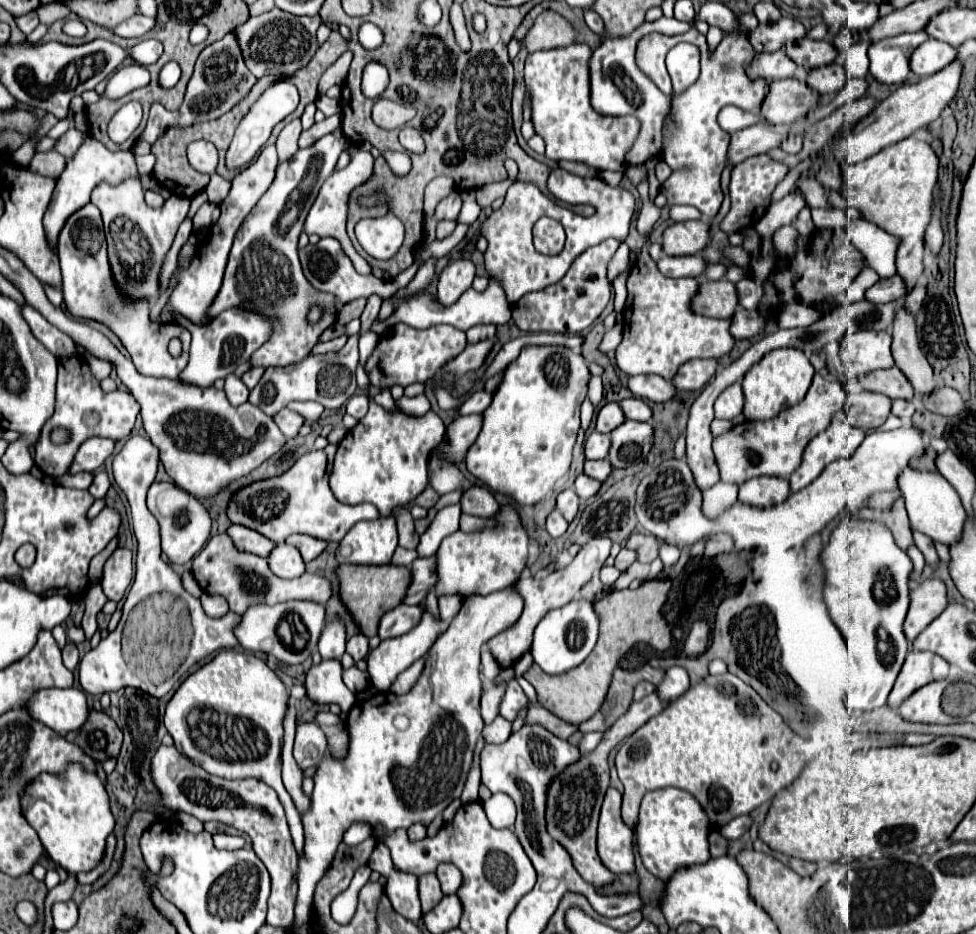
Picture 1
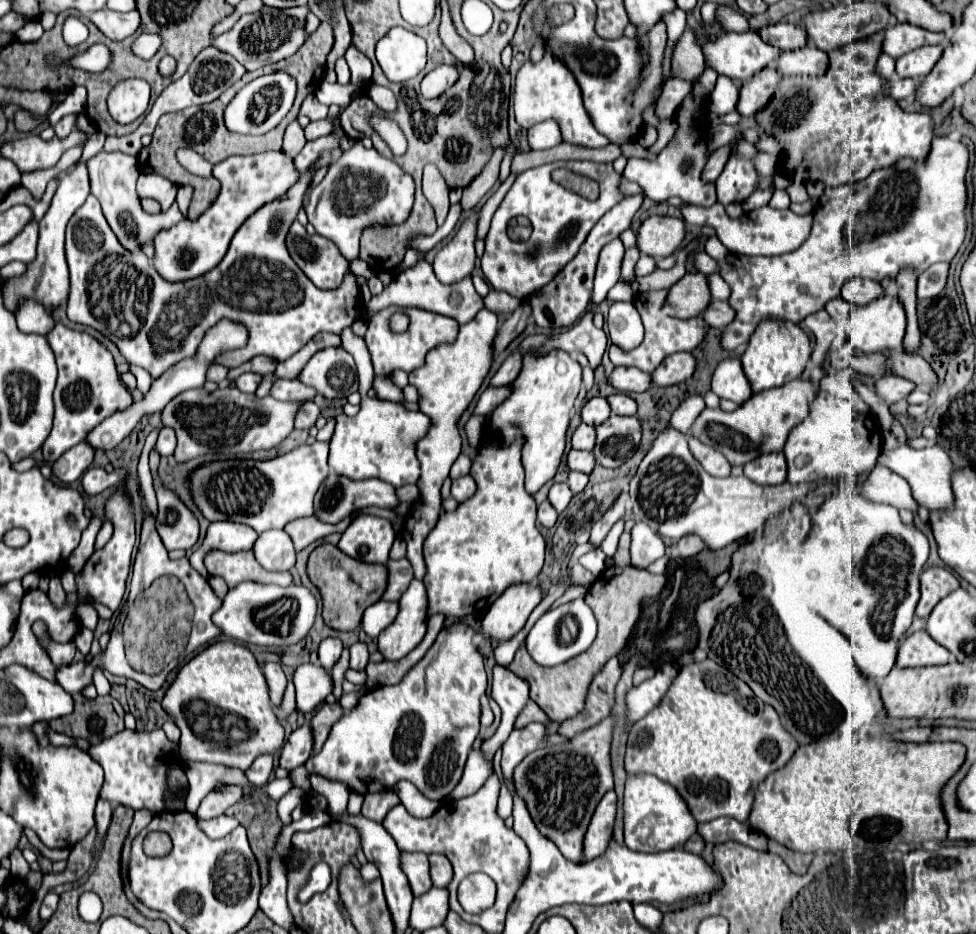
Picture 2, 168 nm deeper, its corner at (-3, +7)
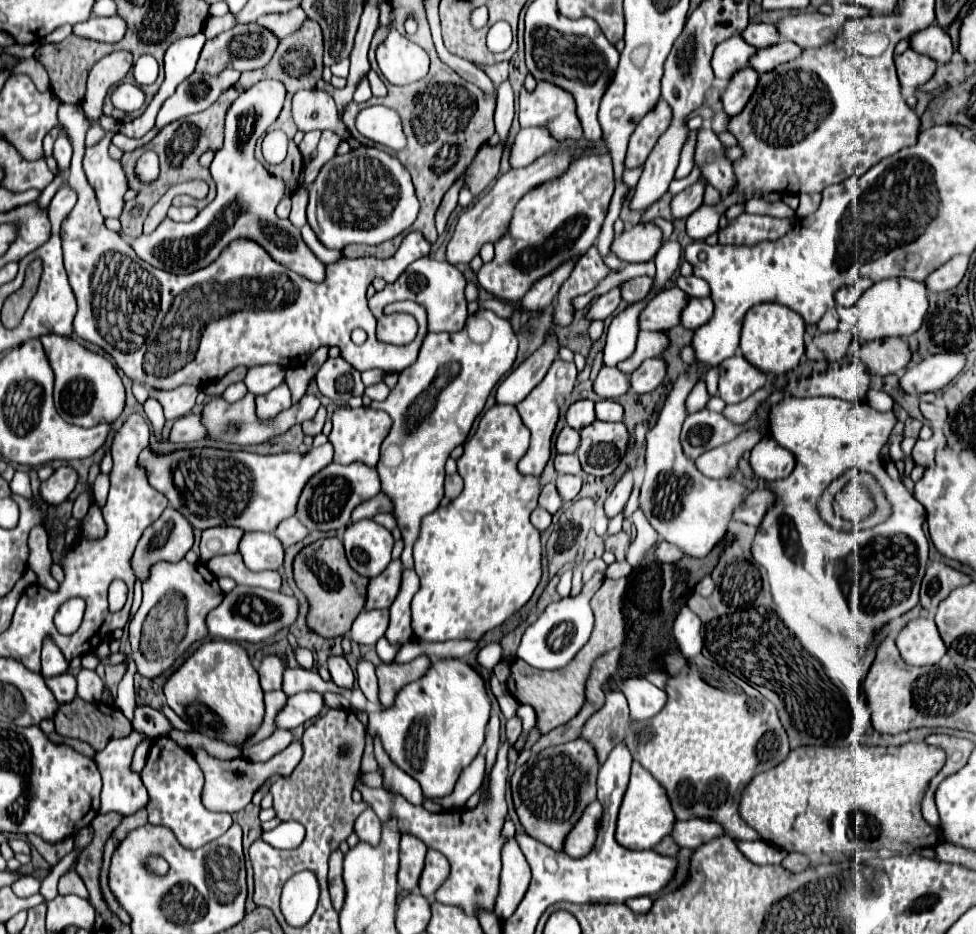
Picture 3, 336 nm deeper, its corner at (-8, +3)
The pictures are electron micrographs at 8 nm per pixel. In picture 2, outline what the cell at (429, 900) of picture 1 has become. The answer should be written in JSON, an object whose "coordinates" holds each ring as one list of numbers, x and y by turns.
{"coordinates":[[400,852,400,868,408,876,408,884,412,886,412,894,420,896,432,888,430,882,430,864,424,852]]}

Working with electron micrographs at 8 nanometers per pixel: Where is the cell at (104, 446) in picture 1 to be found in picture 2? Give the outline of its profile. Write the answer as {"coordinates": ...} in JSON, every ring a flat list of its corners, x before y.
{"coordinates":[[80,442,74,448,70,448,68,452,64,452,60,460,52,464,52,474,62,484,68,486,84,474,84,470,92,464,92,460,94,460,94,450,86,442]]}

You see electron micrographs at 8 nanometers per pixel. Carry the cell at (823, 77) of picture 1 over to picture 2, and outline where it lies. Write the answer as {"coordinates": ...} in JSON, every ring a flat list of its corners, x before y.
{"coordinates":[[804,46,798,50,786,50,778,56,780,74,824,74,828,66,828,56,818,48]]}

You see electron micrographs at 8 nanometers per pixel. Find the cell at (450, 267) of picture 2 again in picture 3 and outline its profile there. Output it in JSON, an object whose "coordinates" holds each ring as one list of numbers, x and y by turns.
{"coordinates":[[565,152,565,154,549,154,549,156,543,156,541,160,535,160,531,166,525,166,525,168,517,168,517,170,509,170,507,174,503,174,495,186,491,188,489,194,485,194,473,208,469,208,467,212,461,214,459,222,457,222,457,228,447,244,447,262,457,266,457,264,469,264,481,250,481,246,485,242,495,242,505,230,507,230,507,224,511,220,511,214,513,214,513,208,517,204,517,200,521,196,525,196,525,192,529,192,529,188,541,184,541,182,547,182,555,176,559,176,561,172,565,172,565,168,571,164,573,158,579,158,583,152]]}

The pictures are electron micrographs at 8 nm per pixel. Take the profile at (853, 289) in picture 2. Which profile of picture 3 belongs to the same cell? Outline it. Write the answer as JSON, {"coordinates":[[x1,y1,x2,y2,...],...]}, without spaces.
{"coordinates":[[845,286,837,292,837,304,839,306,853,306,861,298,861,290,857,286]]}

